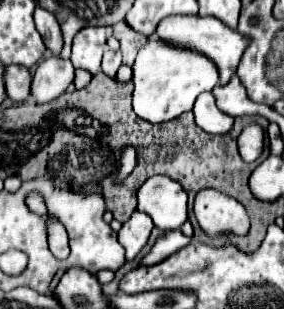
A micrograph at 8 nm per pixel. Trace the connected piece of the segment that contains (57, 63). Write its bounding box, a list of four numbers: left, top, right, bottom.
[29,57,75,105]

